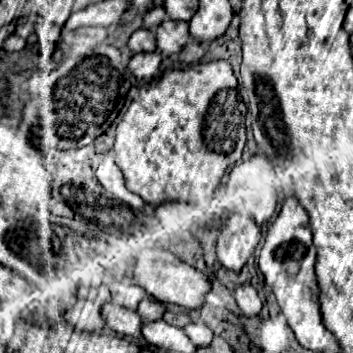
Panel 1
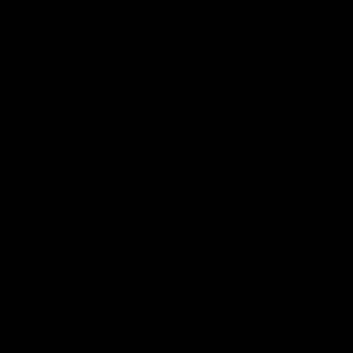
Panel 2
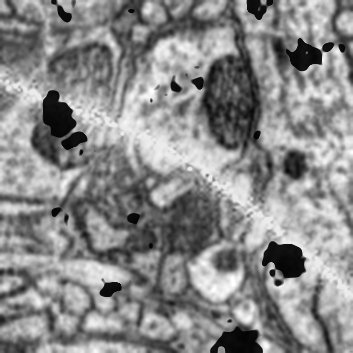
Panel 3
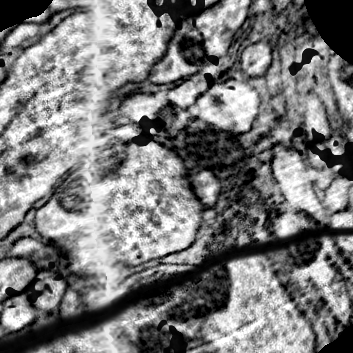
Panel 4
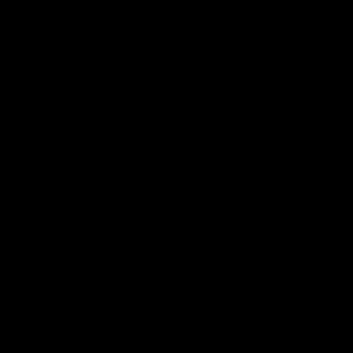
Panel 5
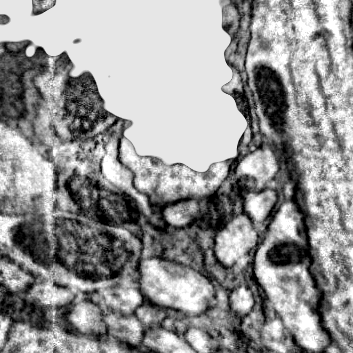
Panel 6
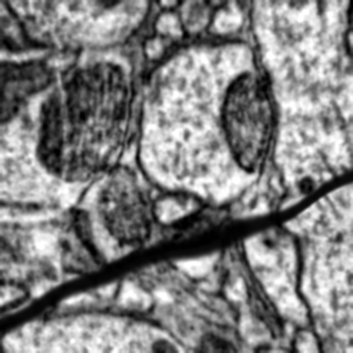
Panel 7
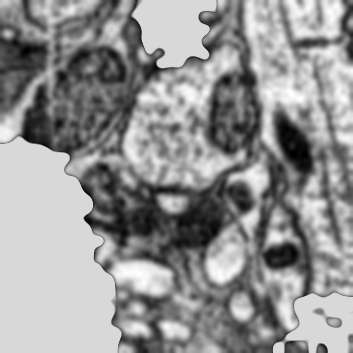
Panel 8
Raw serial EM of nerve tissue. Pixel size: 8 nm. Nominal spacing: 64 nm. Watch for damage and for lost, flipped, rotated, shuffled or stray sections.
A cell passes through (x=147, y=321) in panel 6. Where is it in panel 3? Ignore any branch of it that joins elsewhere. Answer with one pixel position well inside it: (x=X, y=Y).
(x=131, y=311)

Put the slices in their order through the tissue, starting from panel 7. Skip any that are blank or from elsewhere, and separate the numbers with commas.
7, 3, 4, 8, 1, 6

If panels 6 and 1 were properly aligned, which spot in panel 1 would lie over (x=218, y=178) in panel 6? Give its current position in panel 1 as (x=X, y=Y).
(x=213, y=183)

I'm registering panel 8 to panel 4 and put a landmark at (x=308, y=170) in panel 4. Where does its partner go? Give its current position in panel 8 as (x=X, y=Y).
(x=125, y=292)

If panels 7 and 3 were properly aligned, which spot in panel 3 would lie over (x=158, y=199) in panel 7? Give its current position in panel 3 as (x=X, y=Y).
(x=154, y=181)

